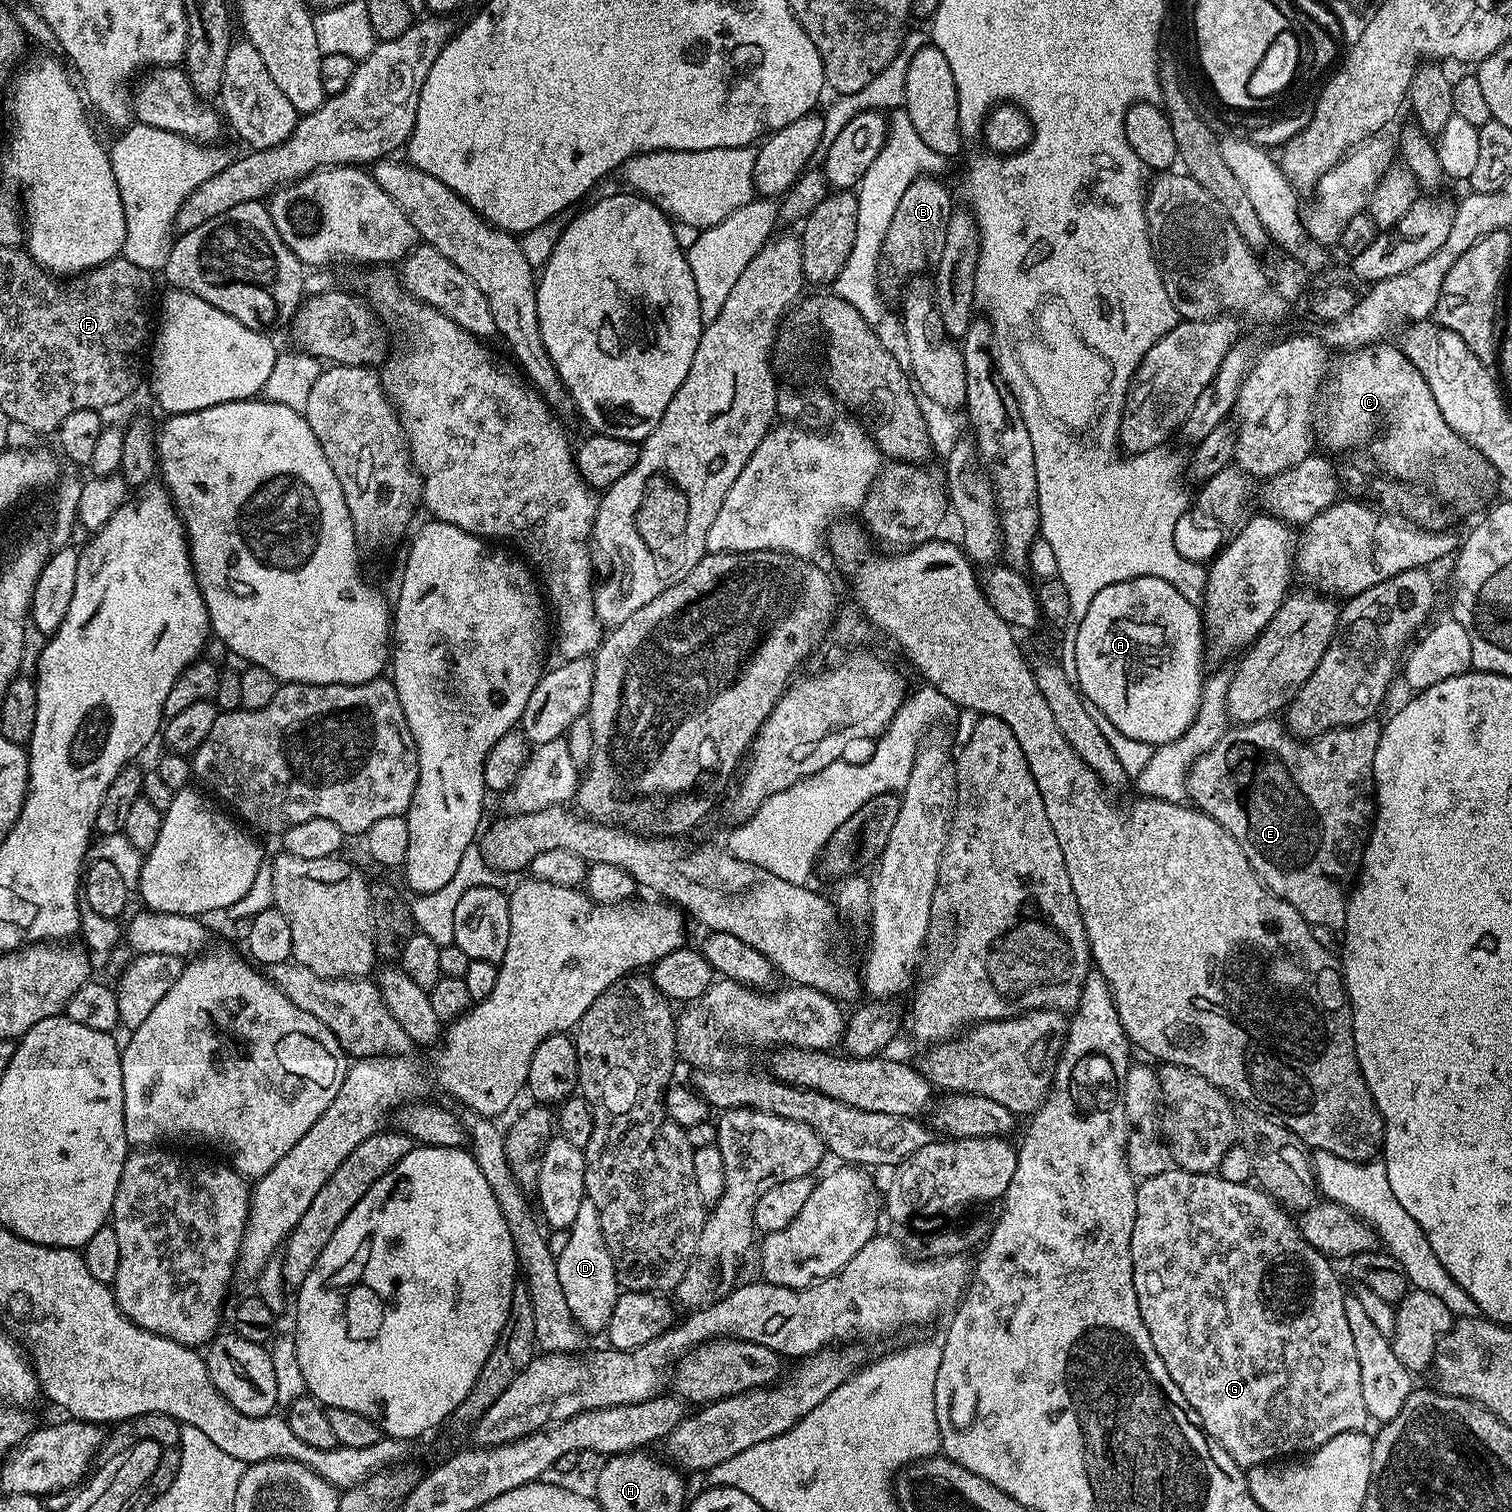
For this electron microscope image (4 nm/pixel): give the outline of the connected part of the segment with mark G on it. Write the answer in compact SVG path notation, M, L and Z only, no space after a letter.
M1169 1166L1162 1174L1145 1176L1136 1186L1136 1213L1134 1214L1134 1234L1130 1234L1130 1258L1134 1266L1134 1294L1138 1294L1138 1310L1142 1314L1142 1322L1146 1322L1146 1330L1150 1330L1150 1342L1154 1342L1154 1350L1158 1350L1158 1358L1166 1365L1166 1374L1174 1378L1174 1386L1182 1390L1186 1402L1194 1406L1194 1414L1198 1414L1200 1424L1207 1432L1209 1439L1218 1442L1234 1462L1245 1470L1253 1468L1256 1464L1267 1464L1269 1462L1279 1461L1281 1458L1292 1458L1297 1454L1307 1454L1313 1452L1315 1448L1320 1448L1330 1438L1338 1438L1338 1434L1347 1432L1358 1432L1367 1429L1370 1424L1370 1417L1366 1410L1366 1402L1362 1398L1362 1373L1358 1371L1358 1353L1354 1351L1354 1338L1350 1335L1350 1326L1346 1322L1346 1306L1344 1298L1346 1289L1340 1285L1340 1280L1336 1277L1336 1272L1332 1269L1333 1261L1324 1253L1319 1252L1310 1242L1302 1238L1299 1227L1286 1216L1288 1215L1267 1192L1251 1183L1239 1184L1238 1182L1226 1182L1219 1174L1210 1172L1187 1172L1175 1166Z

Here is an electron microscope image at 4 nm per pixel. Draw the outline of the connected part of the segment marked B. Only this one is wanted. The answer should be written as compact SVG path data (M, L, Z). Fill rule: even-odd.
M935 175L920 176L911 182L899 199L898 210L891 219L890 230L886 233L881 250L882 272L885 277L888 275L896 280L911 281L924 274L928 267L931 269L936 266L942 258L947 222L954 211L954 204L951 194L939 182Z

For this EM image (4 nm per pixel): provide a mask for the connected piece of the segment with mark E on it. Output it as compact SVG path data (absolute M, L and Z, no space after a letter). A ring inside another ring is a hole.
M1269 718L1250 722L1249 724L1236 724L1229 727L1217 744L1209 752L1202 755L1192 764L1188 772L1186 785L1187 795L1192 796L1191 803L1205 812L1207 816L1214 819L1236 839L1238 846L1242 846L1242 854L1250 862L1250 866L1256 871L1257 876L1269 892L1280 900L1290 902L1294 910L1304 914L1309 924L1321 924L1335 930L1343 929L1346 922L1346 910L1348 909L1348 897L1350 889L1354 884L1354 877L1360 867L1360 861L1364 858L1364 845L1376 814L1376 779L1374 778L1374 754L1378 750L1380 741L1380 729L1382 727L1379 719L1373 718L1361 724L1351 724L1348 728L1331 728L1320 736L1311 738L1297 738L1288 731L1279 719Z

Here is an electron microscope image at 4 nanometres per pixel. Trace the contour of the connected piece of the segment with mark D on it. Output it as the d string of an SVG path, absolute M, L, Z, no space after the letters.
M585 1198L582 1206L578 1206L578 1218L574 1218L568 1232L567 1245L563 1247L562 1254L556 1257L558 1282L562 1282L562 1294L566 1294L566 1306L570 1306L572 1319L585 1333L603 1333L614 1310L618 1285L614 1262L610 1258L610 1250L606 1250L594 1202Z

